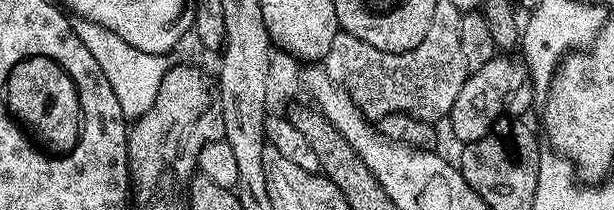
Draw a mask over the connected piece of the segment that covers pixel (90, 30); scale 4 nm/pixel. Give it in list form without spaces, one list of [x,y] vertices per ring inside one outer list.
[[[73,17],[71,24],[78,40],[82,40],[82,44],[86,44],[86,49],[90,51],[90,56],[94,56],[98,68],[102,68],[102,76],[106,76],[106,80],[110,80],[110,88],[114,88],[114,96],[118,100],[118,105],[122,107],[125,119],[141,118],[150,108],[150,104],[154,104],[154,96],[158,96],[158,88],[162,84],[166,72],[170,72],[178,64],[176,54],[142,52],[138,48],[126,44],[126,40],[122,40],[122,36],[114,36],[114,32],[110,32],[110,28],[102,28],[102,24],[94,24],[85,18]]]

